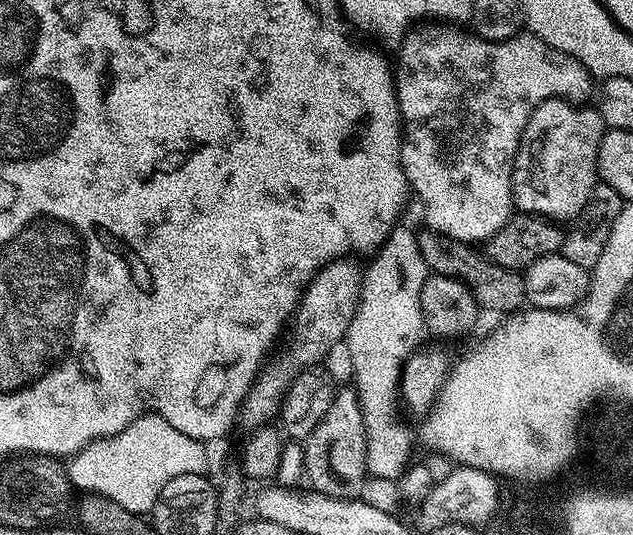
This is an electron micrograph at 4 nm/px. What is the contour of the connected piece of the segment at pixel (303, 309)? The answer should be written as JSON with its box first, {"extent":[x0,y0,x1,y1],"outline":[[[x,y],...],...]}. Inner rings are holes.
{"extent":[239,258,362,429],"outline":[[[352,258],[336,259],[333,263],[318,271],[316,277],[309,282],[297,304],[291,319],[293,336],[285,343],[275,359],[270,358],[257,372],[257,378],[249,386],[249,392],[241,403],[239,412],[240,426],[256,429],[272,424],[278,418],[281,402],[289,391],[300,371],[313,369],[333,346],[344,340],[347,329],[351,325],[351,317],[355,317],[357,302],[361,296],[362,268],[356,267]],[[273,419],[273,420],[272,420]]]}

